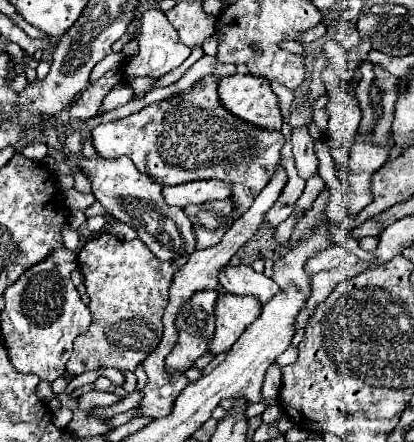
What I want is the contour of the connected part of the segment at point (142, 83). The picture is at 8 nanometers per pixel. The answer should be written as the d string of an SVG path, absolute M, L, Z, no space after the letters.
M134 78L134 80L126 80L126 84L134 90L134 96L132 98L138 98L140 94L146 94L146 92L150 92L152 88L154 88L154 84L156 84L156 78Z

